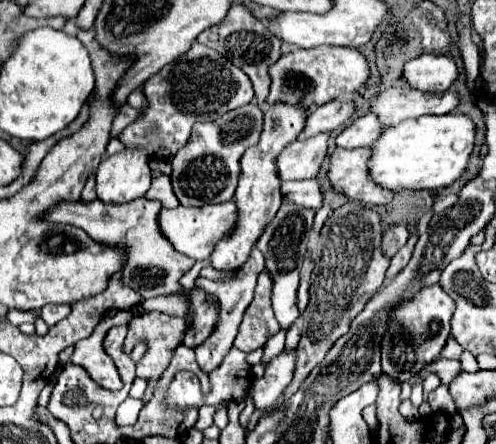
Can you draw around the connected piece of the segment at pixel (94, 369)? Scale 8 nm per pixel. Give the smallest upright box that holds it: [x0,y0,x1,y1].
[69,309,139,390]

